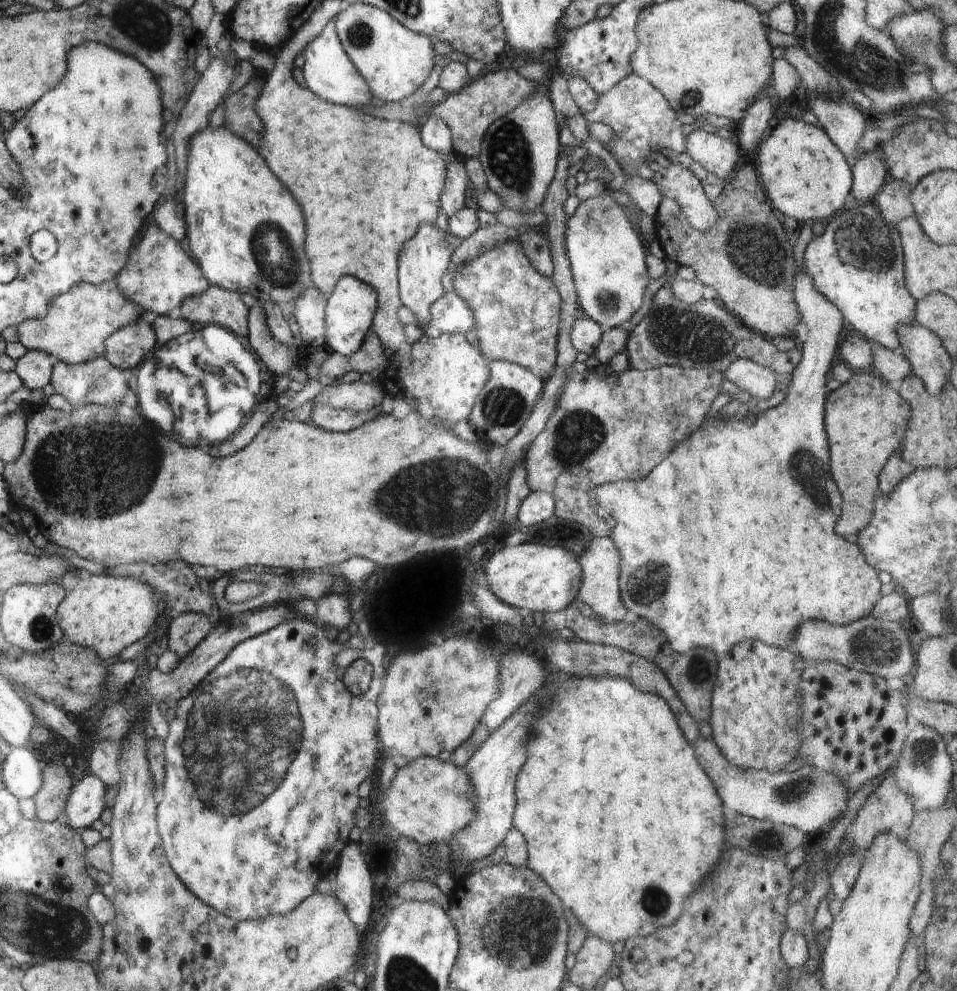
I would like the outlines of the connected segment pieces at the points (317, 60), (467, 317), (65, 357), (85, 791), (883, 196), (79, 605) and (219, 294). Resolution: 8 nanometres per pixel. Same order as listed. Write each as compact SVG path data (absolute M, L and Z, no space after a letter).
M335 18L328 22L328 25L316 36L302 52L304 57L304 79L308 89L324 100L336 102L336 104L346 104L346 106L358 106L358 104L371 105L376 100L371 96L367 83L356 71L352 62L342 49L340 40L335 30Z
M451 291L431 307L431 322L421 328L431 338L445 333L465 336L475 328L475 316L470 306L455 291Z
M114 279L100 285L82 282L72 286L68 293L57 297L51 304L50 313L43 320L22 322L18 326L18 336L20 336L20 343L27 350L43 351L54 356L58 361L78 365L103 357L107 353L106 343L108 338L112 337L118 330L135 324L140 320L141 314L142 312L119 290L119 286Z
M93 775L84 776L73 786L63 820L73 830L90 828L105 810L106 788Z
M899 179L892 180L884 186L875 197L873 203L884 220L894 224L914 216L911 204L912 185Z
M85 573L74 590L67 594L68 602L60 606L59 622L64 622L64 634L68 636L69 642L91 647L101 660L118 657L124 649L146 636L159 617L157 606L154 606L154 590L147 583L133 577L122 578L106 574L92 576Z
M210 285L204 294L184 300L176 314L190 322L217 325L244 337L249 333L248 310L242 295Z

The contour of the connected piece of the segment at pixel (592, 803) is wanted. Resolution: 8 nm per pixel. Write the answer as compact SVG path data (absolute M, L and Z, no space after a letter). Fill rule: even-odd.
M550 668L543 686L550 700L546 704L540 702L542 714L536 720L535 726L530 728L526 762L515 781L517 806L513 826L528 842L528 868L534 870L562 900L562 904L576 914L576 918L588 934L614 944L626 941L629 937L642 937L650 932L654 933L654 930L658 930L660 926L668 926L682 916L686 896L692 890L696 890L700 880L712 870L714 864L718 864L718 858L721 859L726 850L726 846L722 848L724 844L722 824L725 820L721 810L723 805L714 784L698 765L694 746L684 738L664 698L638 690L630 680L624 678L578 678L575 675L558 673Z

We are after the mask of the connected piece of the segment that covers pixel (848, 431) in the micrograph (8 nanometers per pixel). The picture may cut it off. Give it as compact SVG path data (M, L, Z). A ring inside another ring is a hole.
M855 370L849 382L827 394L825 412L832 476L844 500L842 518L836 524L836 534L856 535L872 521L873 505L879 494L880 472L888 458L900 448L900 442L903 443L906 428L911 420L911 409L886 381L881 380L873 371Z

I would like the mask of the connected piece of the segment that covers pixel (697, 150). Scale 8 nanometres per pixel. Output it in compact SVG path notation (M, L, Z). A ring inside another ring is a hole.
M702 129L692 132L686 138L685 152L709 173L719 179L730 178L738 167L737 147L730 139L710 134Z

